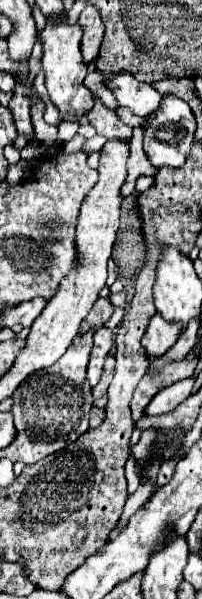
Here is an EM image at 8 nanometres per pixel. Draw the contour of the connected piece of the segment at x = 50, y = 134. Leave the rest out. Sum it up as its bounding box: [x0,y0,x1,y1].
[30,101,58,143]

